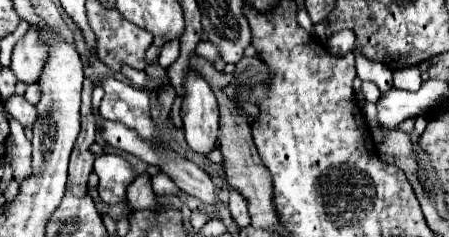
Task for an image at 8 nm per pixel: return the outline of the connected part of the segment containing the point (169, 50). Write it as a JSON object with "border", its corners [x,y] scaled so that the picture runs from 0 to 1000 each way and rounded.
{"border":[[[390,165],[390,173],[372,173],[372,181],[363,190],[363,207],[359,207],[354,274],[372,291],[394,241],[399,241],[399,173],[394,173],[394,165]]]}

